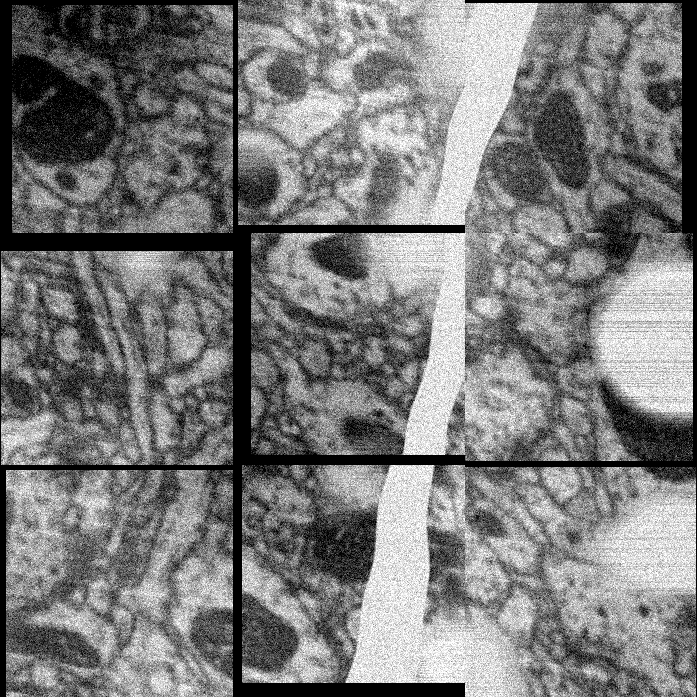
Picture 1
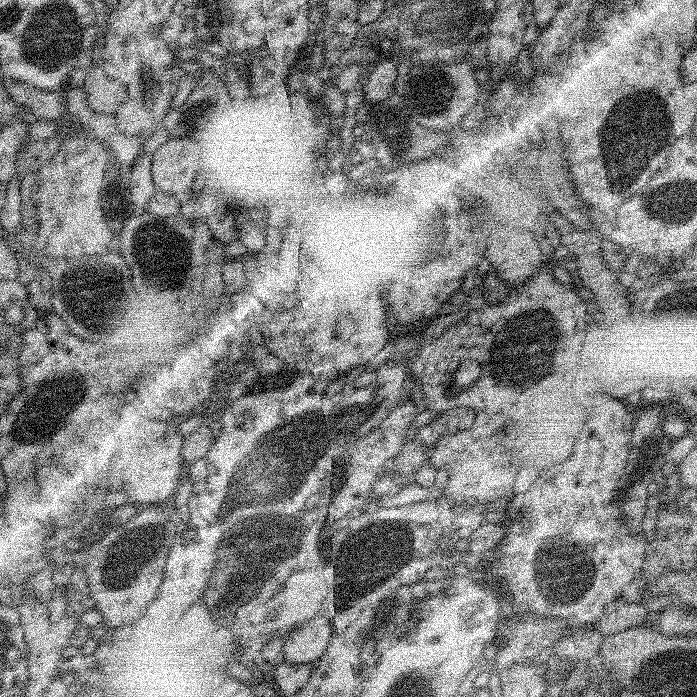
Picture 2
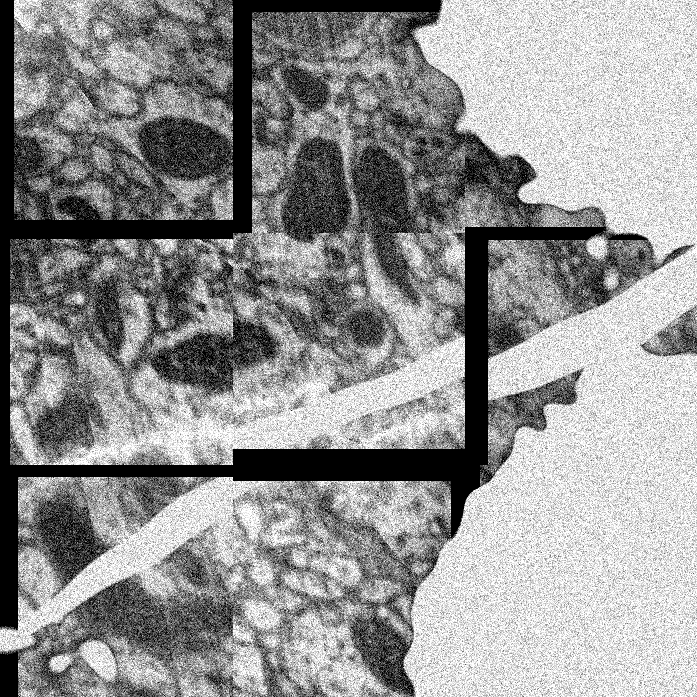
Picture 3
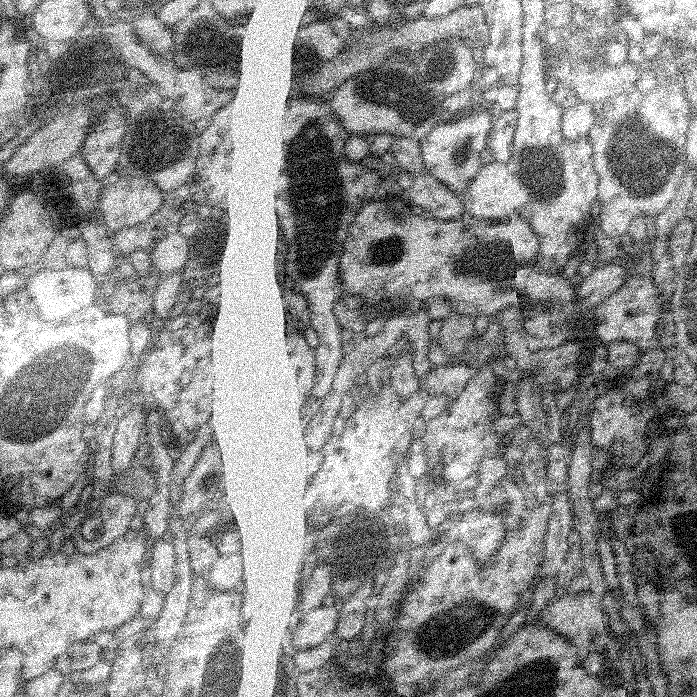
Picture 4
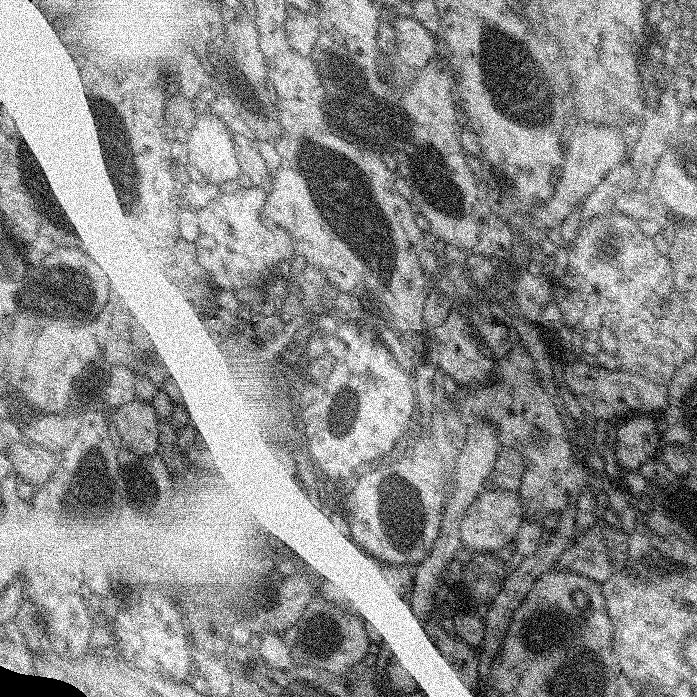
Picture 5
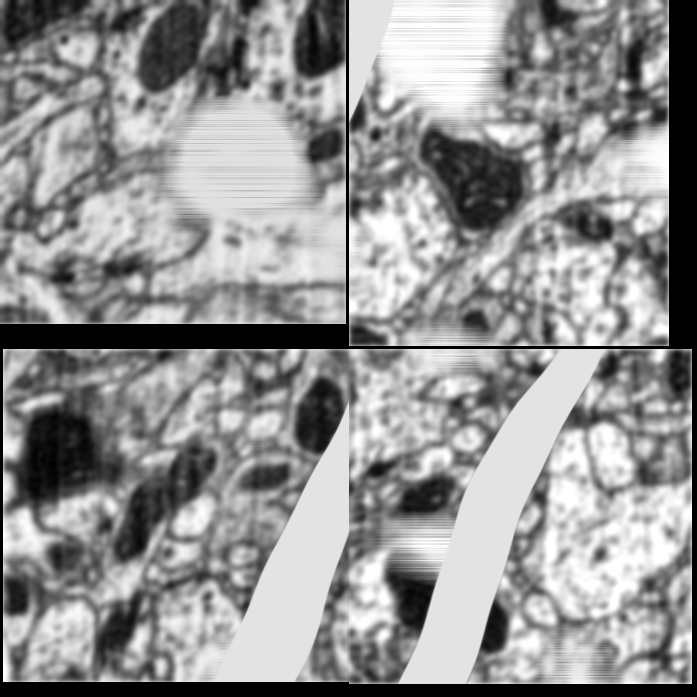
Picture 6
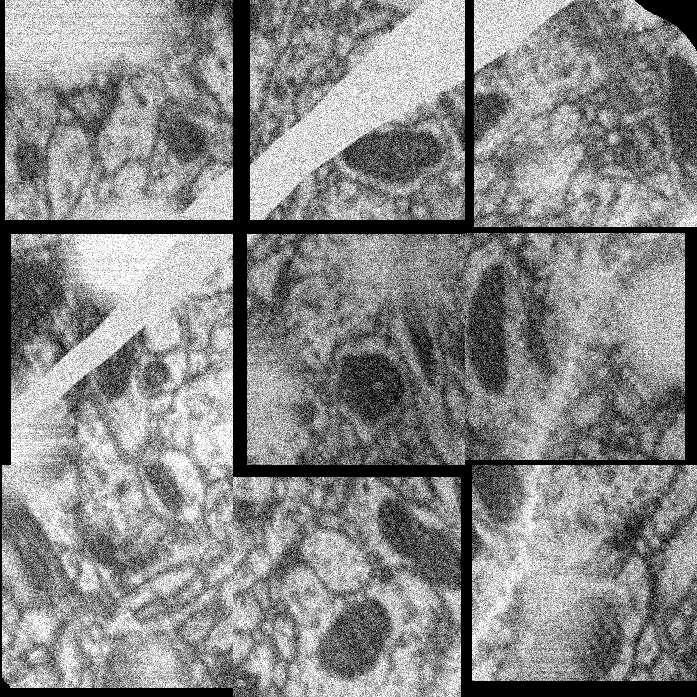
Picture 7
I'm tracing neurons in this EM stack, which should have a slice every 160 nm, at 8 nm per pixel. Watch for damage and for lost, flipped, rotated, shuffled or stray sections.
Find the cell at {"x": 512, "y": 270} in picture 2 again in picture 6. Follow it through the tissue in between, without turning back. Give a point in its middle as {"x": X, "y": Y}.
{"x": 615, "y": 463}

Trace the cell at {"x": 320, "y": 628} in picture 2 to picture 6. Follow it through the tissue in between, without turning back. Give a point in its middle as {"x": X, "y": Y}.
{"x": 650, "y": 217}

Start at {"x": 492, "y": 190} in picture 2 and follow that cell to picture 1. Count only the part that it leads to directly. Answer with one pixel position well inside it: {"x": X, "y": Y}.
{"x": 306, "y": 121}

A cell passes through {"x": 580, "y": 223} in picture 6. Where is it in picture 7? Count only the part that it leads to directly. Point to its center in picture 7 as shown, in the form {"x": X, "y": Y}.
{"x": 541, "y": 173}

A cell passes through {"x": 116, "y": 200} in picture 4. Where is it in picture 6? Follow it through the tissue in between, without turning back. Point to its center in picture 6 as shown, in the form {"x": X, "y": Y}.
{"x": 195, "y": 518}

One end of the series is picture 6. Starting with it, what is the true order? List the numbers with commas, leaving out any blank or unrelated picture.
6, 7, 3, 4, 1, 5, 2

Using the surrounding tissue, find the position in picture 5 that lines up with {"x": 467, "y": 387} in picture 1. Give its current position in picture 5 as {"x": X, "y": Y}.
{"x": 268, "y": 259}

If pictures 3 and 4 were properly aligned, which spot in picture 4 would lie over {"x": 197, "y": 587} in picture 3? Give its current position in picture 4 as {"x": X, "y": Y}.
{"x": 86, "y": 173}

